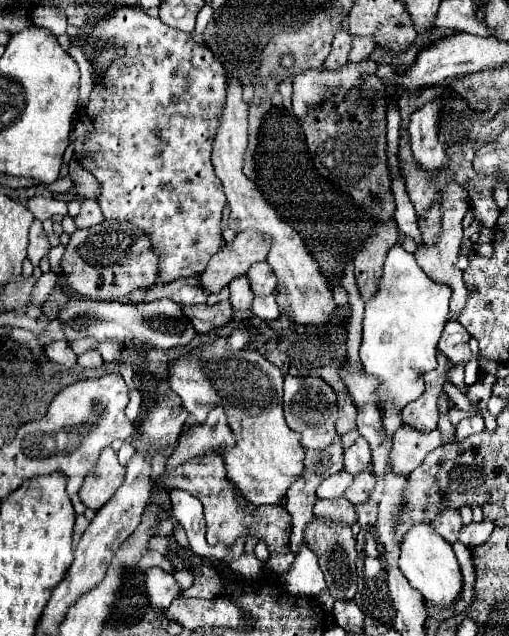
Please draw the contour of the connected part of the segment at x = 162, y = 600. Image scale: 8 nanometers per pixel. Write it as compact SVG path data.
M151 567L145 571L145 589L151 605L161 611L171 605L171 601L181 593L181 587L175 583L173 575L161 567Z

